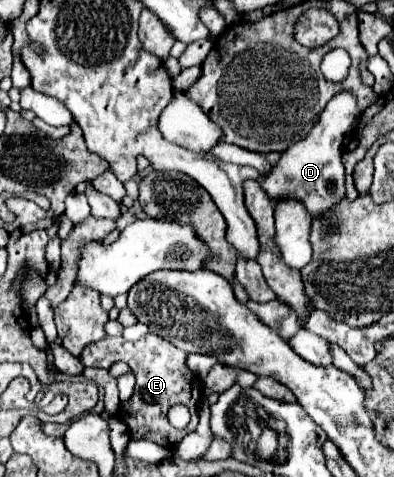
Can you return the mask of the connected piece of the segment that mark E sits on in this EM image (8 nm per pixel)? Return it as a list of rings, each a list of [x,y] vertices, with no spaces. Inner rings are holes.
[[[148,334],[146,338],[142,338],[138,342],[128,342],[124,338],[106,336],[104,340],[86,346],[80,360],[85,367],[104,369],[110,369],[118,360],[122,360],[134,370],[134,374],[136,374],[134,394],[130,396],[130,400],[120,402],[120,410],[116,414],[128,426],[130,440],[150,440],[150,442],[156,442],[156,444],[172,450],[182,442],[182,438],[188,432],[196,430],[196,426],[198,426],[198,400],[200,400],[200,388],[202,388],[200,378],[194,376],[186,368],[186,364],[184,364],[186,352],[182,352],[180,348],[170,344],[168,340],[164,340],[156,334]],[[172,404],[186,404],[190,408],[192,420],[184,430],[172,428],[166,420],[166,410]]]

